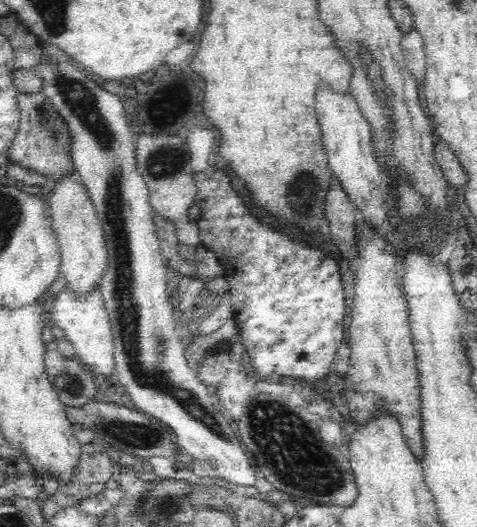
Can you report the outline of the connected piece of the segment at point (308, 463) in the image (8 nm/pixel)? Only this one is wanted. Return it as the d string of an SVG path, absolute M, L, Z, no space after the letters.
M229 338L227 341L221 341L219 345L217 345L217 349L213 351L206 352L199 361L197 361L197 367L195 367L196 376L199 378L199 381L202 381L203 385L213 385L216 387L217 395L219 395L218 408L223 411L225 409L225 413L227 413L226 417L229 421L233 421L233 425L235 425L234 434L235 437L247 447L245 449L247 453L251 453L253 455L253 459L255 459L255 471L259 471L269 483L273 483L275 485L275 489L279 489L279 491L285 491L287 495L295 495L295 497L305 497L307 499L307 504L310 505L327 505L336 510L343 509L347 506L350 506L355 497L358 494L357 483L355 482L355 477L353 470L350 466L349 459L349 450L348 445L343 445L343 443L339 443L337 447L335 445L329 445L329 443L325 443L323 439L321 439L321 431L319 431L319 415L317 413L313 413L313 409L315 409L315 405L311 405L311 401L305 401L303 399L303 393L305 391L309 391L309 387L305 387L305 383L303 383L303 387L301 387L301 383L299 385L295 385L294 383L287 383L285 381L280 381L277 383L269 383L269 381L265 381L265 379L257 379L257 375L253 377L253 375L249 375L249 371L247 371L248 367L245 367L245 352L244 346L240 341L232 341Z

